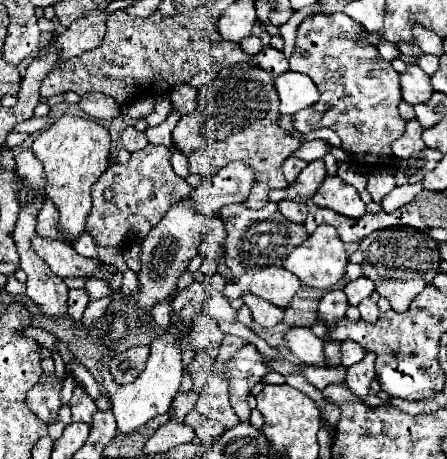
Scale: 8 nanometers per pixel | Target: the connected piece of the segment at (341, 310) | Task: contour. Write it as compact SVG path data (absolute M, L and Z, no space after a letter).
M336 289L336 291L328 291L322 301L320 301L320 309L318 309L318 315L322 321L326 321L330 327L334 321L342 319L344 313L346 313L346 307L348 307L348 301L346 301L346 295Z

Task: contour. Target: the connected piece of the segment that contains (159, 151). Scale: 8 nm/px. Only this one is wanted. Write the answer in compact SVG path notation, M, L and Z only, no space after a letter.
M146 145L142 151L130 155L128 163L110 161L108 171L94 185L94 207L86 219L86 233L94 237L100 247L124 247L136 233L140 239L164 217L164 211L176 201L182 201L194 189L182 177L178 177L170 165L172 151L160 145Z

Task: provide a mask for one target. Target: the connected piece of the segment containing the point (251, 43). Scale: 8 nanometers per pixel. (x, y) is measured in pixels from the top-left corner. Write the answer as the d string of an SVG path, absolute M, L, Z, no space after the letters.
M247 37L239 44L242 50L249 56L255 56L260 51L260 47L262 47L262 43L260 43L258 37Z

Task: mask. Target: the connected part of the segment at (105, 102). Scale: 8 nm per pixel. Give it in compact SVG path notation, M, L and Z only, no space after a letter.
M86 93L78 105L92 119L110 121L110 119L116 119L122 115L122 109L116 103L116 99L104 95L104 93Z

